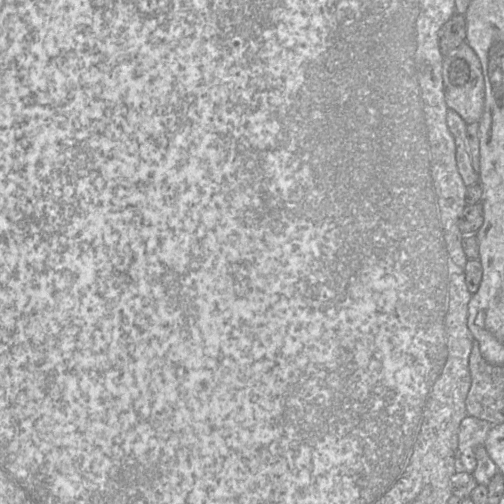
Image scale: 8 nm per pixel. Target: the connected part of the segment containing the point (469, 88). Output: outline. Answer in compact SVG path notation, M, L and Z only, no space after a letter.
M466 42L445 55L443 83L448 110L455 111L467 124L479 122L485 82L479 58Z

